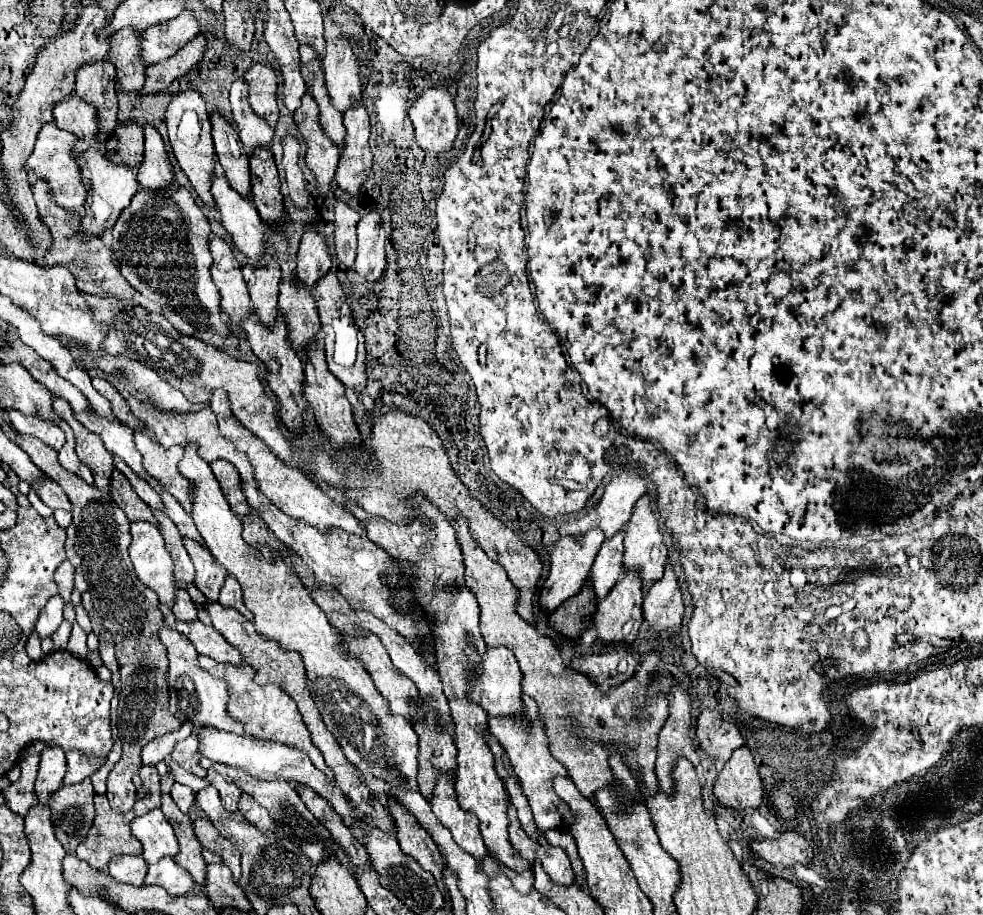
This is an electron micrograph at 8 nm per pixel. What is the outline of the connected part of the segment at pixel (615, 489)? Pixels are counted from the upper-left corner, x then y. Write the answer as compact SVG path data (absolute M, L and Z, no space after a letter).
M625 471L625 473L621 473L619 477L611 479L611 483L605 487L605 493L603 493L601 501L599 501L593 509L589 509L581 519L563 523L563 525L559 527L559 533L561 533L561 535L579 535L579 537L581 537L581 533L587 533L587 529L599 527L599 529L603 529L603 533L605 533L607 539L609 539L609 537L615 535L615 531L619 531L619 529L629 521L629 517L631 517L631 513L633 513L633 509L635 509L637 499L639 499L641 495L645 495L645 491L647 491L647 483L645 483L645 479L641 477L641 473L639 473L639 471Z

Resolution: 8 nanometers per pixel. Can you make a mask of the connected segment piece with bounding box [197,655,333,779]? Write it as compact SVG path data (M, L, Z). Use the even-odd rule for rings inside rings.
M199 655L197 661L199 661L199 667L205 669L207 673L227 681L227 689L229 689L227 713L233 719L237 719L239 723L243 723L245 735L251 735L251 737L257 737L257 739L273 739L273 741L295 745L295 747L307 751L311 761L313 761L313 765L333 779L333 773L325 765L325 761L321 757L321 751L311 741L311 733L307 731L307 727L305 727L297 707L295 707L295 701L291 701L291 697L279 685L265 685L265 687L257 685L253 681L253 677L251 677L251 667L249 665L239 665L239 667L237 665L223 665L223 663L217 663L217 661L213 661L209 657L203 657L203 655Z

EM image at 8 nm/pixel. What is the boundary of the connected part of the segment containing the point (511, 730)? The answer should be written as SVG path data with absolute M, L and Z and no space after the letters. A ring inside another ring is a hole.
M523 695L523 709L517 715L507 715L507 717L493 717L489 715L489 731L501 741L503 749L507 751L513 771L521 781L521 787L529 799L529 805L533 809L537 827L541 831L547 829L567 829L571 819L569 807L555 795L553 791L553 777L555 775L567 775L567 769L553 759L553 755L549 753L549 739L545 735L545 723L539 717L539 707L535 703L533 697Z

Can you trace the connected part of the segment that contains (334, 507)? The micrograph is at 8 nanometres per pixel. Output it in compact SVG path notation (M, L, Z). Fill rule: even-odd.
M217 389L211 397L211 409L213 413L217 415L217 421L219 421L219 431L221 435L229 437L235 447L243 453L247 453L251 465L253 465L253 471L255 471L255 479L259 483L259 489L261 493L273 503L277 505L283 513L287 513L289 517L293 519L303 519L305 523L317 527L321 533L329 533L333 529L345 529L349 533L355 533L355 535L361 535L365 529L361 527L361 523L355 519L355 515L351 511L347 511L345 507L337 505L331 497L327 497L323 493L321 487L317 487L309 477L305 477L301 471L297 469L289 469L283 461L277 461L277 457L273 457L271 449L259 439L255 437L249 429L245 429L231 413L231 403L229 403L229 397L223 389Z

